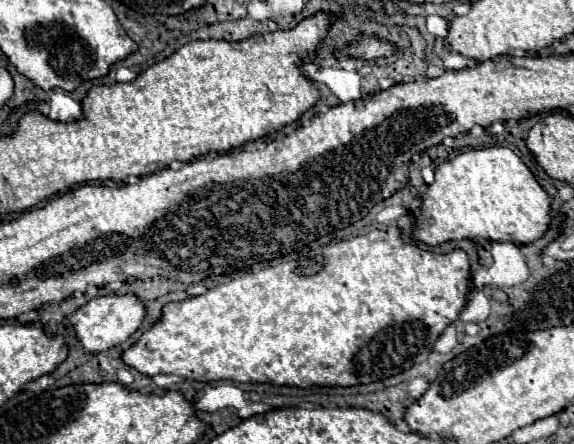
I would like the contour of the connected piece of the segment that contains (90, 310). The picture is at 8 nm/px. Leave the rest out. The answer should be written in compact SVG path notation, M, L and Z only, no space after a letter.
M112 294L112 296L102 296L90 300L86 306L82 306L78 312L74 312L66 322L74 326L76 336L86 352L102 352L112 346L118 346L126 342L144 322L146 318L146 308L144 302L136 294Z

